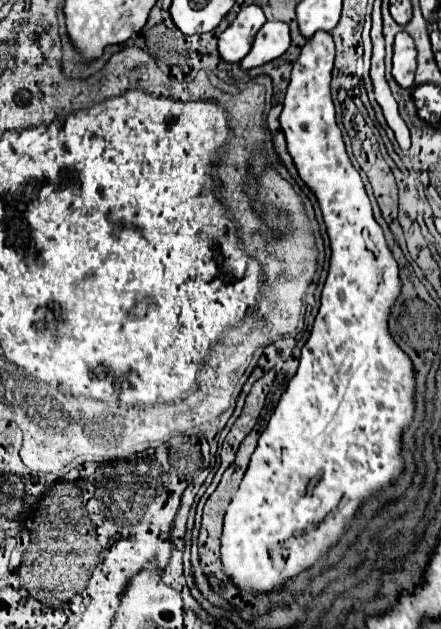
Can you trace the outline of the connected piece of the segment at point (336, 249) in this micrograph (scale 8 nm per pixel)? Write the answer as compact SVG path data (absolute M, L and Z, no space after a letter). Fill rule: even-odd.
M317 32L311 40L307 40L293 64L291 82L279 116L281 130L287 140L287 152L323 212L331 260L311 336L301 348L299 368L289 380L289 386L283 392L267 428L261 432L243 482L225 514L221 536L223 570L233 586L243 588L243 592L249 592L249 588L257 588L257 592L281 590L283 582L313 566L329 550L329 546L339 540L357 508L375 490L385 488L401 476L401 434L413 420L415 378L411 360L395 346L387 332L389 308L401 290L399 266L385 244L381 226L373 218L361 176L345 152L341 130L335 122L335 106L329 90L333 58L335 44L331 34ZM343 496L345 508L339 508L339 518L325 518L343 502Z

